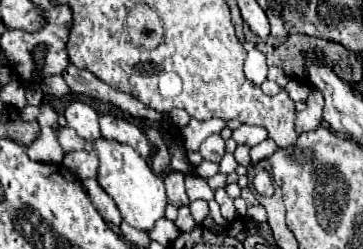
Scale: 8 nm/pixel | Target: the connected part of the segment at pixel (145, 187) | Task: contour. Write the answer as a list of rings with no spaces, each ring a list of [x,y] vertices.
[[[56,127],[56,135],[58,135],[58,143],[60,143],[64,153],[86,149],[86,151],[92,151],[98,155],[100,171],[98,171],[96,179],[98,179],[100,187],[116,201],[116,205],[122,213],[122,219],[128,225],[132,225],[140,231],[152,231],[154,229],[154,223],[160,217],[164,217],[164,209],[168,205],[166,191],[164,191],[164,179],[160,175],[156,175],[150,169],[150,165],[132,147],[126,147],[122,143],[114,143],[108,139],[98,139],[94,143],[86,143],[70,127]]]

